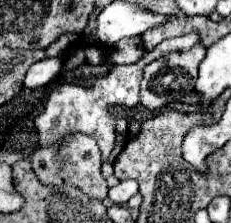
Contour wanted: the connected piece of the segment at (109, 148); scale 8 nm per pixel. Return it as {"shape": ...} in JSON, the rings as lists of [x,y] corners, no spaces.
{"shape":[[[186,33],[182,37],[174,37],[174,39],[166,39],[160,45],[156,45],[152,51],[144,51],[144,55],[132,63],[132,65],[114,65],[104,77],[98,77],[94,81],[92,87],[78,87],[74,83],[64,83],[60,87],[56,87],[46,103],[44,113],[40,113],[36,117],[36,131],[38,131],[38,147],[48,147],[48,145],[58,145],[62,143],[66,137],[82,133],[88,137],[94,137],[99,141],[100,155],[102,155],[102,163],[112,163],[120,151],[124,149],[124,145],[116,145],[116,118],[108,111],[110,105],[122,105],[122,107],[136,107],[140,103],[140,79],[142,79],[142,69],[144,65],[148,65],[150,61],[154,61],[156,57],[162,57],[170,51],[178,51],[178,49],[190,49],[192,45],[196,45],[200,41],[198,33]]]}

